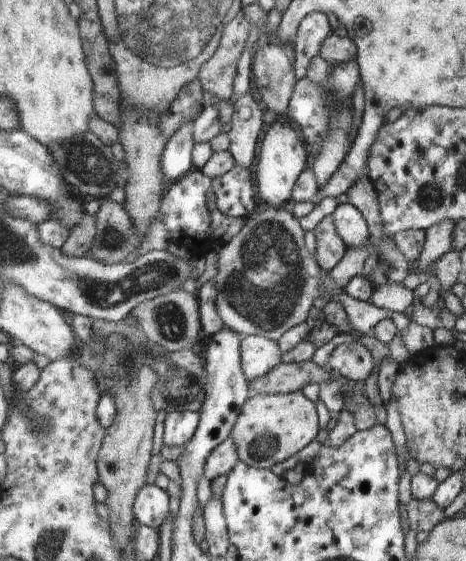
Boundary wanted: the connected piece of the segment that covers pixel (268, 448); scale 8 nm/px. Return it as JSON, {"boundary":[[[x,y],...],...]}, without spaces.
{"boundary":[[[301,390],[289,394],[255,393],[243,404],[230,437],[241,462],[269,470],[307,447],[319,430],[315,405]]]}

